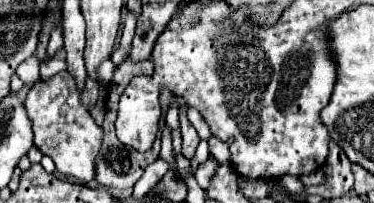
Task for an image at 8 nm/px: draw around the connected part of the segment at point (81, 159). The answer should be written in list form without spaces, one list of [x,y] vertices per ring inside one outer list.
[[[57,72],[49,80],[39,80],[33,84],[25,98],[25,108],[33,120],[35,146],[55,162],[57,172],[63,176],[89,182],[95,178],[95,156],[101,148],[103,130],[95,124],[91,114],[81,104],[81,94],[69,72]]]

